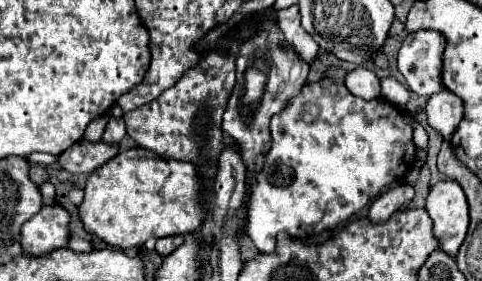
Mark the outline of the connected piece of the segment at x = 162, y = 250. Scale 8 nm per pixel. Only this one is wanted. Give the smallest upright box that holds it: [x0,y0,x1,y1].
[156,235,184,257]

